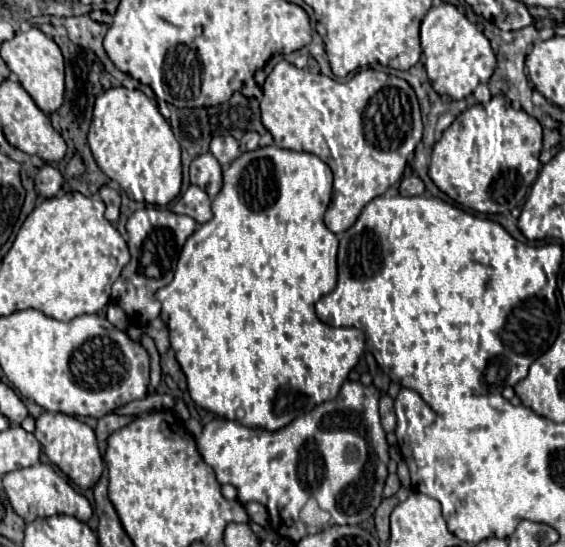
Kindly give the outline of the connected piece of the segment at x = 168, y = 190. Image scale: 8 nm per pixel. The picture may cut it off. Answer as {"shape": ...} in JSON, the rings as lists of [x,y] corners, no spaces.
{"shape":[[[112,87],[98,95],[88,145],[104,175],[116,181],[130,199],[168,205],[180,193],[180,143],[158,107],[142,91]]]}

